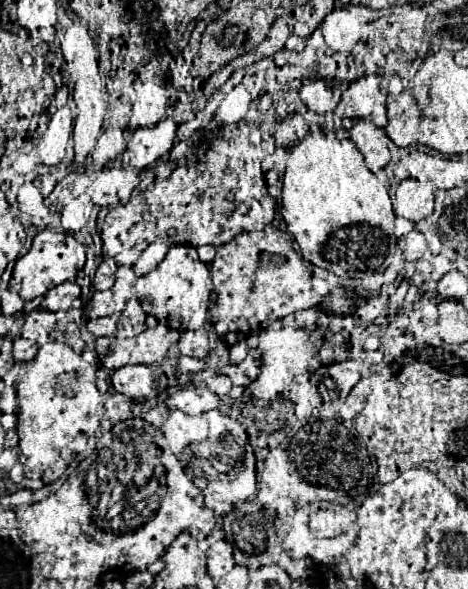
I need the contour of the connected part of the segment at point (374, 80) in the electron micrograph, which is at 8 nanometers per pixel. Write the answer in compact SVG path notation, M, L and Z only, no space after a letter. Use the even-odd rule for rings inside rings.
M365 75L341 93L339 103L335 105L335 113L339 117L351 119L373 119L377 125L385 125L385 99L387 99L389 77L387 75Z

